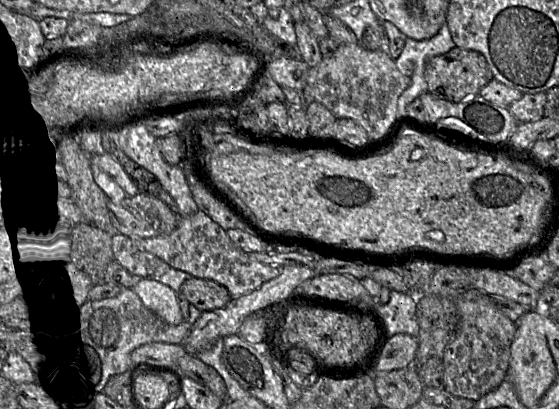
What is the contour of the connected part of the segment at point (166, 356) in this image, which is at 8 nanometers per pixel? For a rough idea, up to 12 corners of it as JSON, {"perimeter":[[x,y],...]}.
{"perimeter":[[149,343],[131,353],[131,363],[147,362],[177,371],[183,345]]}

